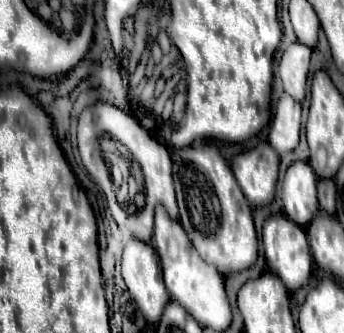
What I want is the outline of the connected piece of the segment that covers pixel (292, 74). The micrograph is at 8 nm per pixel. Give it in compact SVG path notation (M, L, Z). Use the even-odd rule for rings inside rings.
M295 41L293 45L289 45L289 49L283 53L279 61L279 75L285 93L297 99L299 103L305 99L305 91L307 91L309 59L311 59L311 49Z

